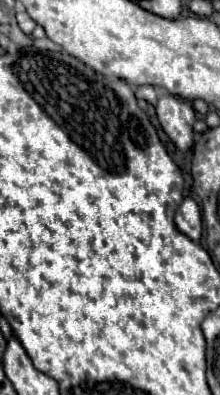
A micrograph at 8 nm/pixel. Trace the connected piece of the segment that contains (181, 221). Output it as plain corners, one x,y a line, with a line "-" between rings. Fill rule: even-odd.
186,197
176,211
176,227
188,235
192,241
198,241
202,235
202,215
200,207
192,197

